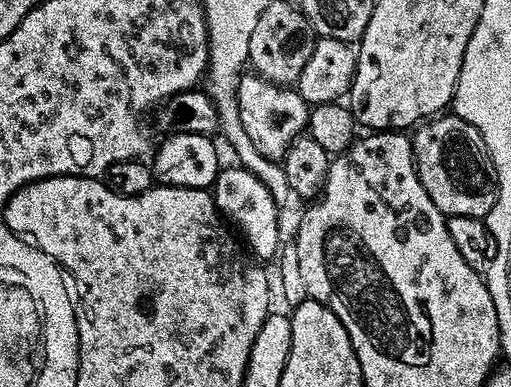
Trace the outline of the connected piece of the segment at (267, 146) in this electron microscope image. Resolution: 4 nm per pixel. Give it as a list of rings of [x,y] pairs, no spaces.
[[[259,75],[248,76],[241,76],[240,86],[236,92],[238,109],[242,115],[242,127],[246,135],[250,135],[250,143],[258,147],[258,151],[267,161],[283,162],[292,150],[292,144],[305,136],[310,106],[300,98],[299,92],[291,88],[270,83]]]

